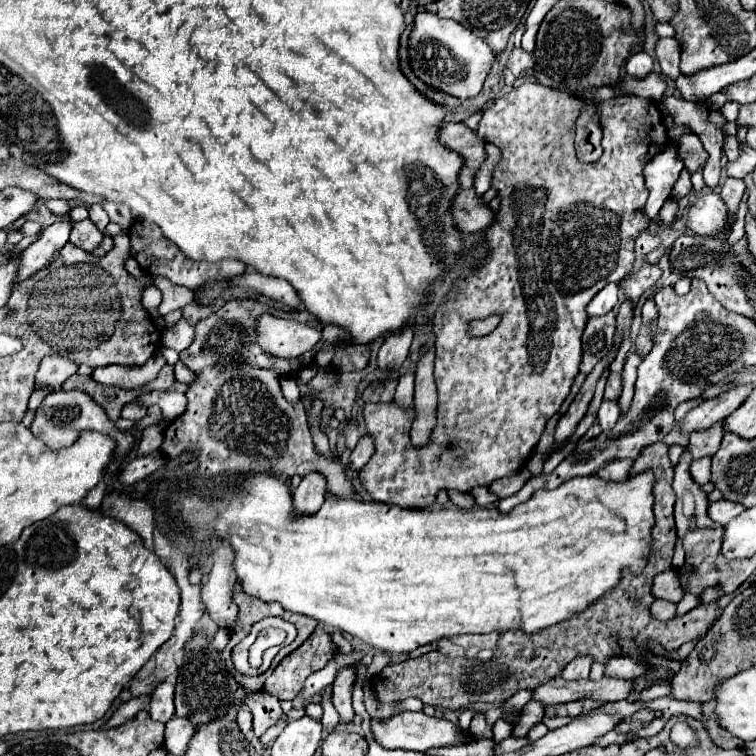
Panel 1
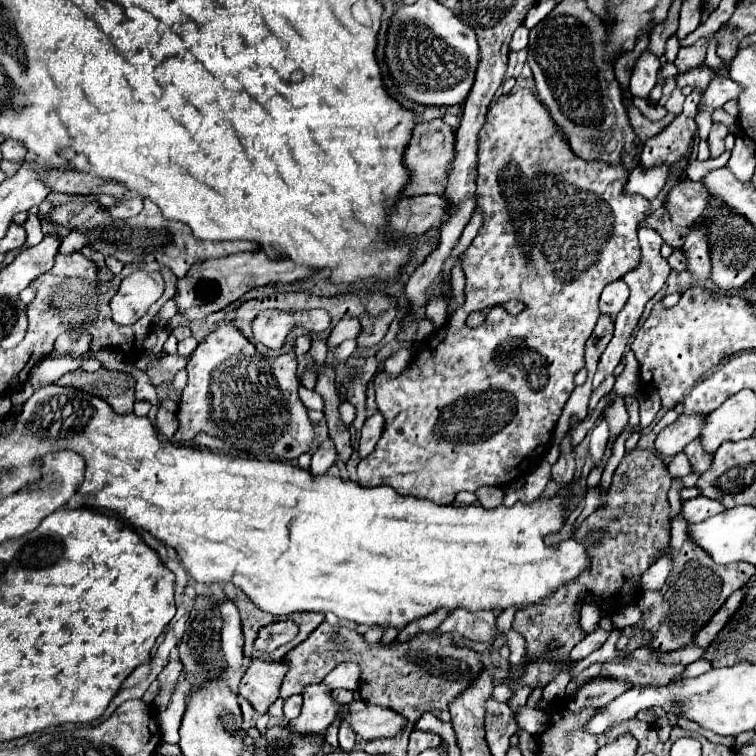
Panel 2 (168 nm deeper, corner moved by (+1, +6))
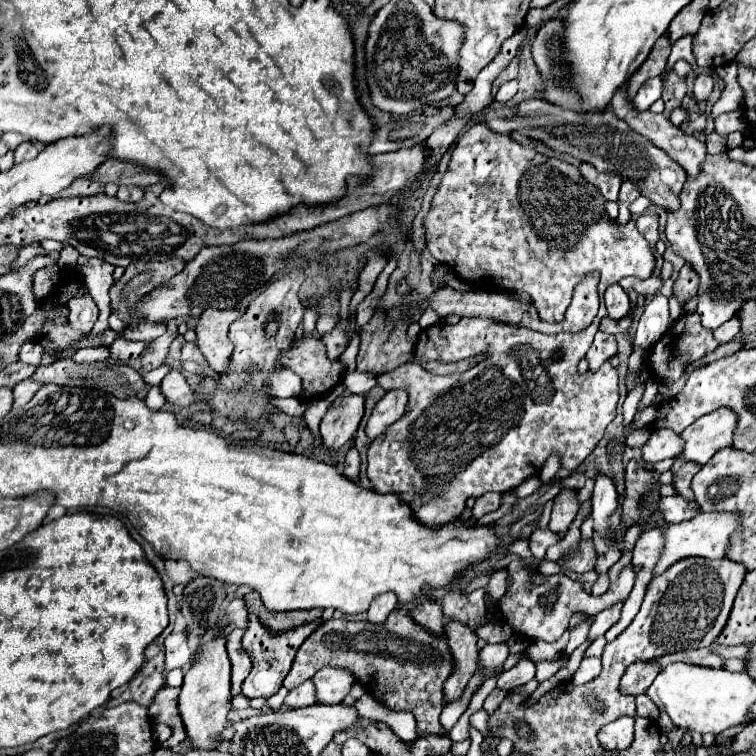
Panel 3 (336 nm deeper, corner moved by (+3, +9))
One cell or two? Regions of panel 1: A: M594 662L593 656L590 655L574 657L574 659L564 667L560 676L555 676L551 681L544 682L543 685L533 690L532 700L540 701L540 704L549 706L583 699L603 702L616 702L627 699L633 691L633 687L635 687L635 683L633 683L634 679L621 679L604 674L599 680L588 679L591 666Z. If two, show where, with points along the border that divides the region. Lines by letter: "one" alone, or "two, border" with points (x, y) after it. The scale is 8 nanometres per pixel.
A: two, border (560, 676), (564, 679), (587, 679)

